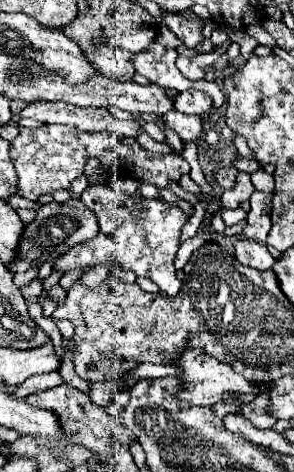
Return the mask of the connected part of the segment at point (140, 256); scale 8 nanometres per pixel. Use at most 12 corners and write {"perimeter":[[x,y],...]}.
{"perimeter":[[107,183],[81,203],[99,235],[53,271],[111,263],[181,290],[174,258],[189,221],[179,205]]}

